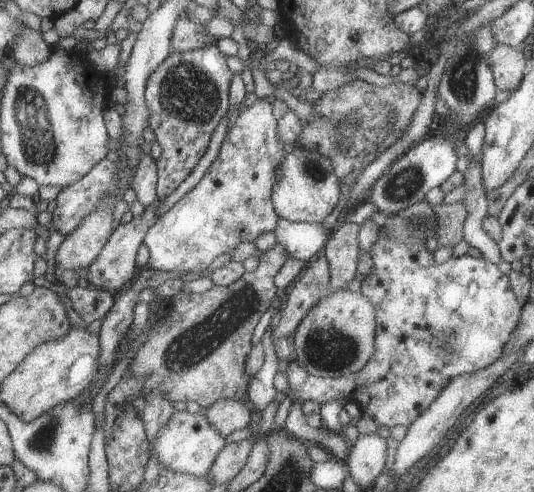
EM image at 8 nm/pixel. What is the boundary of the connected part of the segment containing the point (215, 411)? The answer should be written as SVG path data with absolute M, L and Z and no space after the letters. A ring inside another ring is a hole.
M220 399L208 407L206 418L217 428L222 436L228 436L235 430L250 427L253 408L245 401Z

